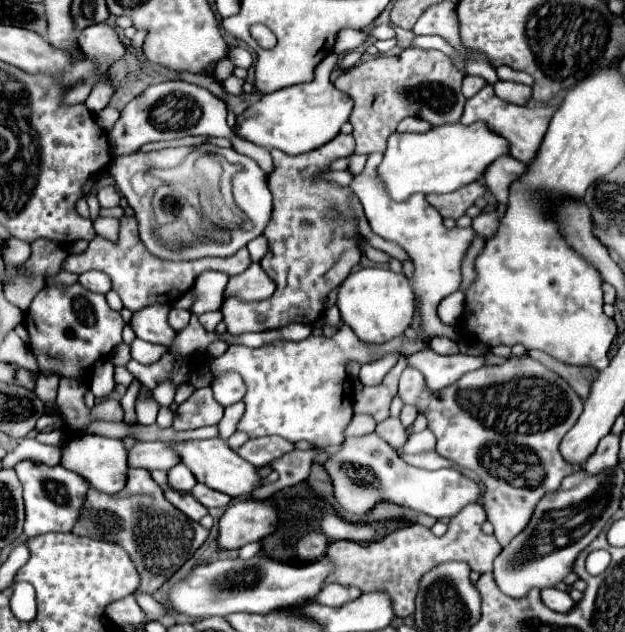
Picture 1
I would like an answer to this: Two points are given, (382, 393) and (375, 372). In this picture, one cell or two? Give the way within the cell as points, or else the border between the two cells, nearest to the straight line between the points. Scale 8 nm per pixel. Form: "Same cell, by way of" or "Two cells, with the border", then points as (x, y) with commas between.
Two cells, with the border (364, 387), (381, 384), (385, 376), (391, 371), (391, 368), (397, 363), (399, 355)

